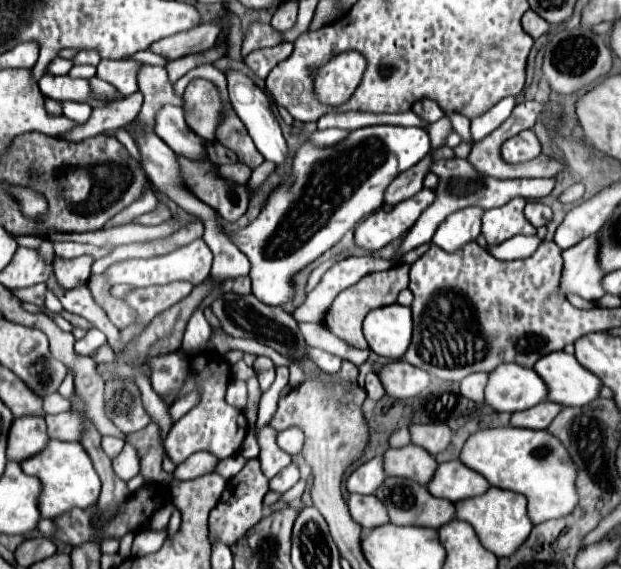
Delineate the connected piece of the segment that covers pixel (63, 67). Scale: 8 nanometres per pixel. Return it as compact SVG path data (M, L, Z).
M57 57L57 59L53 59L53 61L49 63L49 69L47 69L45 73L47 73L47 75L67 75L71 67L73 67L71 61Z

